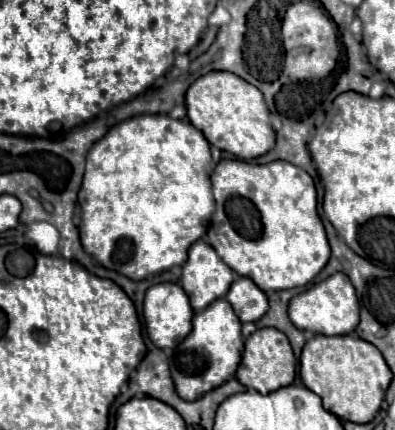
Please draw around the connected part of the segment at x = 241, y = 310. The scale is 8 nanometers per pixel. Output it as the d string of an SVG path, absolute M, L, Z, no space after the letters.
M238 277L226 299L230 301L232 309L236 311L238 319L242 323L250 323L250 321L258 321L266 311L268 311L268 297L264 291L260 291L252 279L246 277Z

